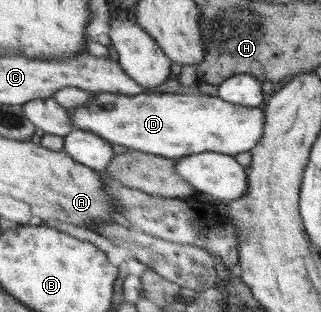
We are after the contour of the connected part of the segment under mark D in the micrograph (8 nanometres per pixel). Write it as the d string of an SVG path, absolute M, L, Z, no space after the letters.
M143 91L138 95L116 95L98 92L93 93L90 103L68 109L68 114L73 128L90 130L128 149L176 160L204 152L236 156L250 151L264 131L264 110L260 106L246 107L201 93L147 94Z

